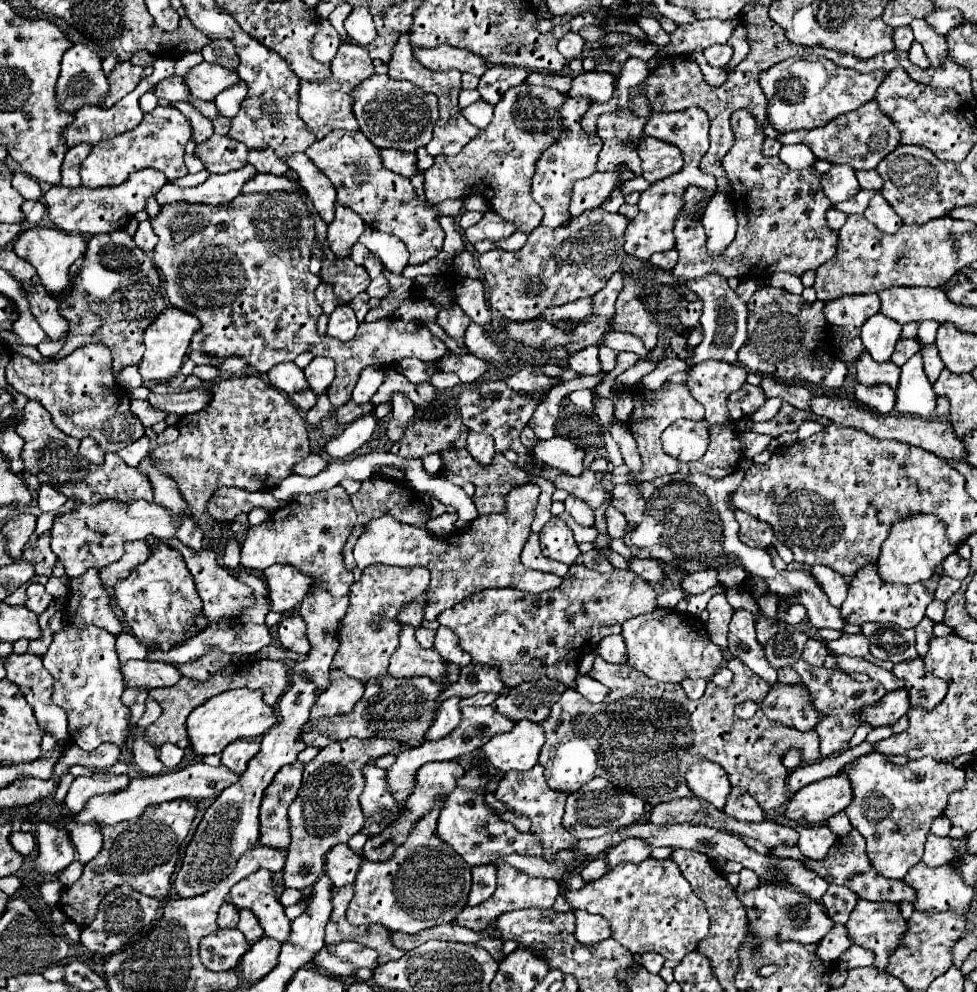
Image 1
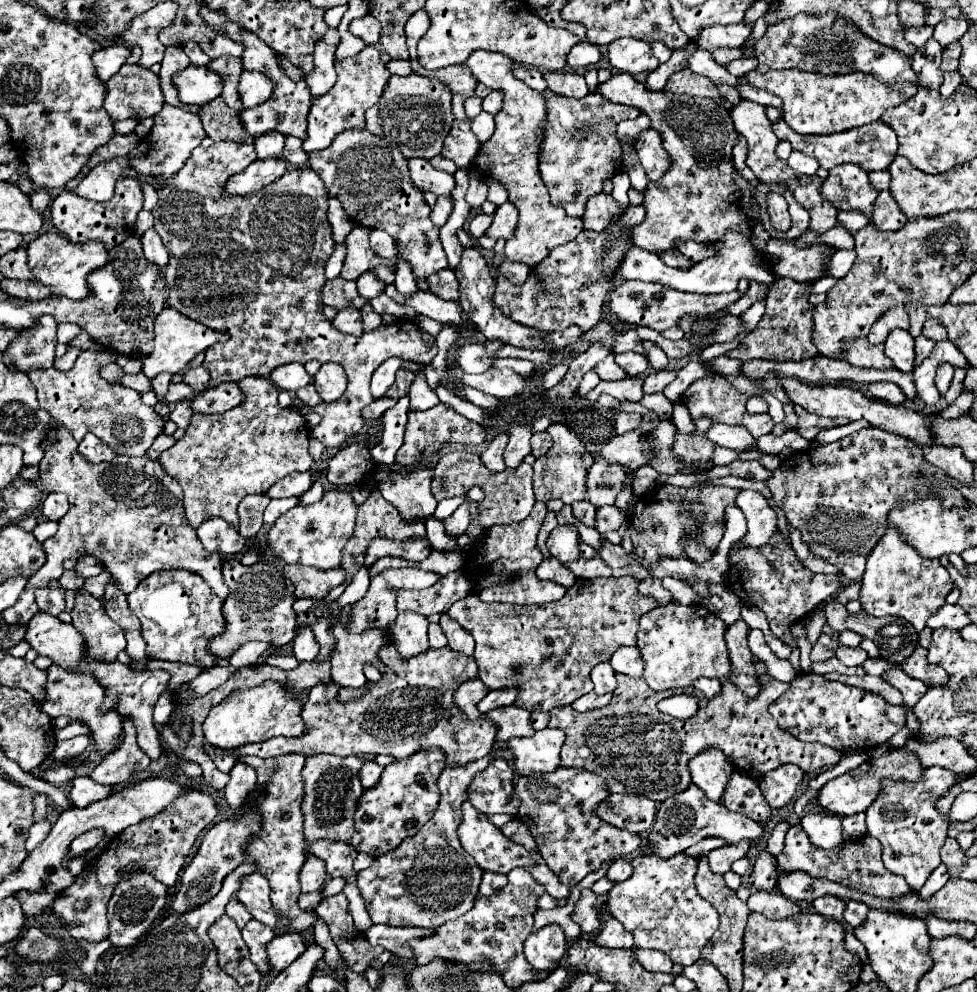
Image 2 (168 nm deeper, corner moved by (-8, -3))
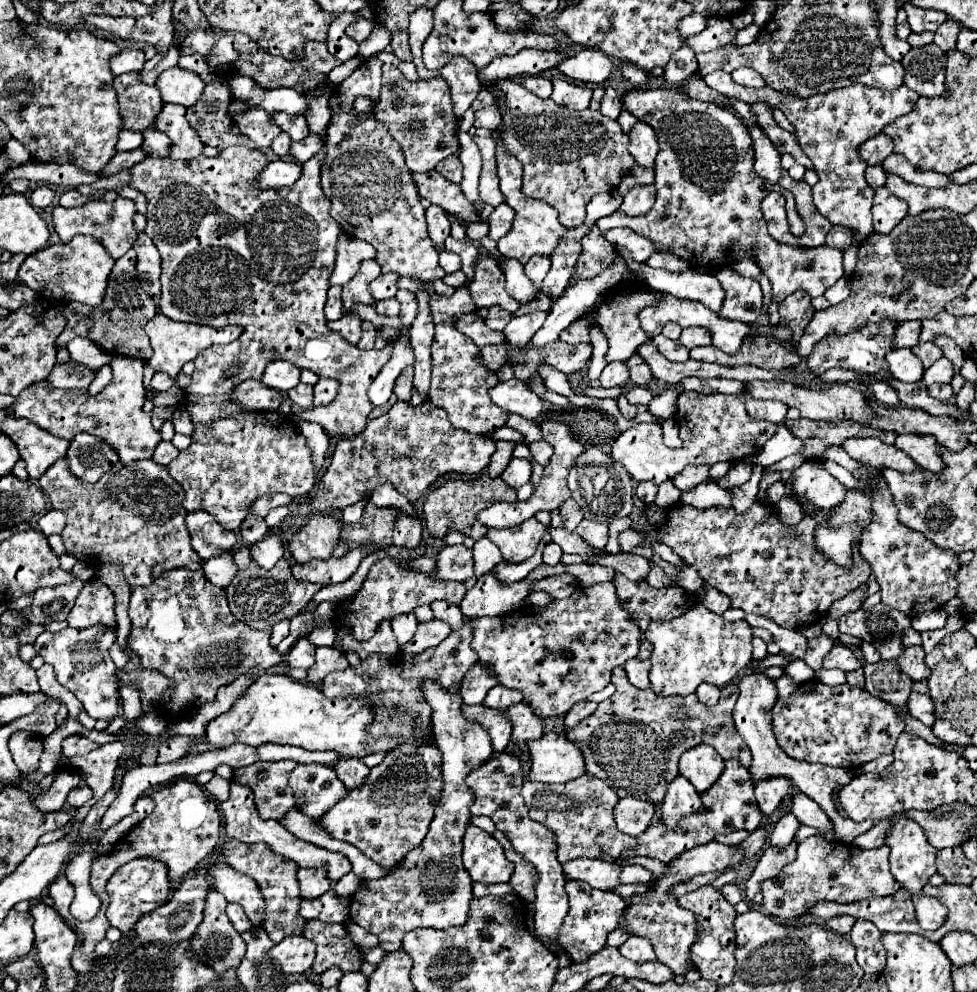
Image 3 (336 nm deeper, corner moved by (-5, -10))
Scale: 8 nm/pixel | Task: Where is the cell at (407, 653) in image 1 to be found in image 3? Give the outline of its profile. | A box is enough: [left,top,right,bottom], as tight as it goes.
[391,613,417,647]

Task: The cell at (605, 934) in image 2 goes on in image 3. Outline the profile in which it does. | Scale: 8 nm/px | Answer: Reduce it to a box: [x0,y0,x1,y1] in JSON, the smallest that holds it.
[617,935,655,963]

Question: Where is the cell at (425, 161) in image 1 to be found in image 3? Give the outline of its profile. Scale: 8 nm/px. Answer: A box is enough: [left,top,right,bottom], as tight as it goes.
[435,155,461,183]

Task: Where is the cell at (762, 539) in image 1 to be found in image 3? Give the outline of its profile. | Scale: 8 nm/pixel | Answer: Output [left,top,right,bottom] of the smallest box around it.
[731,485,755,513]

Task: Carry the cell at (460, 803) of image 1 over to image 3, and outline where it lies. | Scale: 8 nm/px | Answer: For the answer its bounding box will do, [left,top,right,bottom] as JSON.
[463,823,513,883]

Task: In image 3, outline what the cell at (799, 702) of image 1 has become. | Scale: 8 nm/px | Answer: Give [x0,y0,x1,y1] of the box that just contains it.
[771,679,905,769]

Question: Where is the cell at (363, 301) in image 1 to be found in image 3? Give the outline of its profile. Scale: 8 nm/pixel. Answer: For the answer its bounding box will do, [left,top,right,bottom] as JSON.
[357,321,375,349]

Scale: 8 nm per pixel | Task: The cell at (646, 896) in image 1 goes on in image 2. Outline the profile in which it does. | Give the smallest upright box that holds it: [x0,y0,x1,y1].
[608,852,718,966]

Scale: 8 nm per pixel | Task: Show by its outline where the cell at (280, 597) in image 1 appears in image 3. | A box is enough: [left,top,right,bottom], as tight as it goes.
[291,551,367,587]

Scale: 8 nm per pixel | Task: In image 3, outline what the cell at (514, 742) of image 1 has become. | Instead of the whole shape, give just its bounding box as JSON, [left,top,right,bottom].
[527,733,585,783]

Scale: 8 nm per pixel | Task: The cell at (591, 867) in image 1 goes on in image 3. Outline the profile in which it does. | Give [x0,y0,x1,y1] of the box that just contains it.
[619,865,653,883]

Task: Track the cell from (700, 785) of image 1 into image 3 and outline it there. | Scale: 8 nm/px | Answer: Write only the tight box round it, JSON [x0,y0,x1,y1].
[679,745,725,793]

